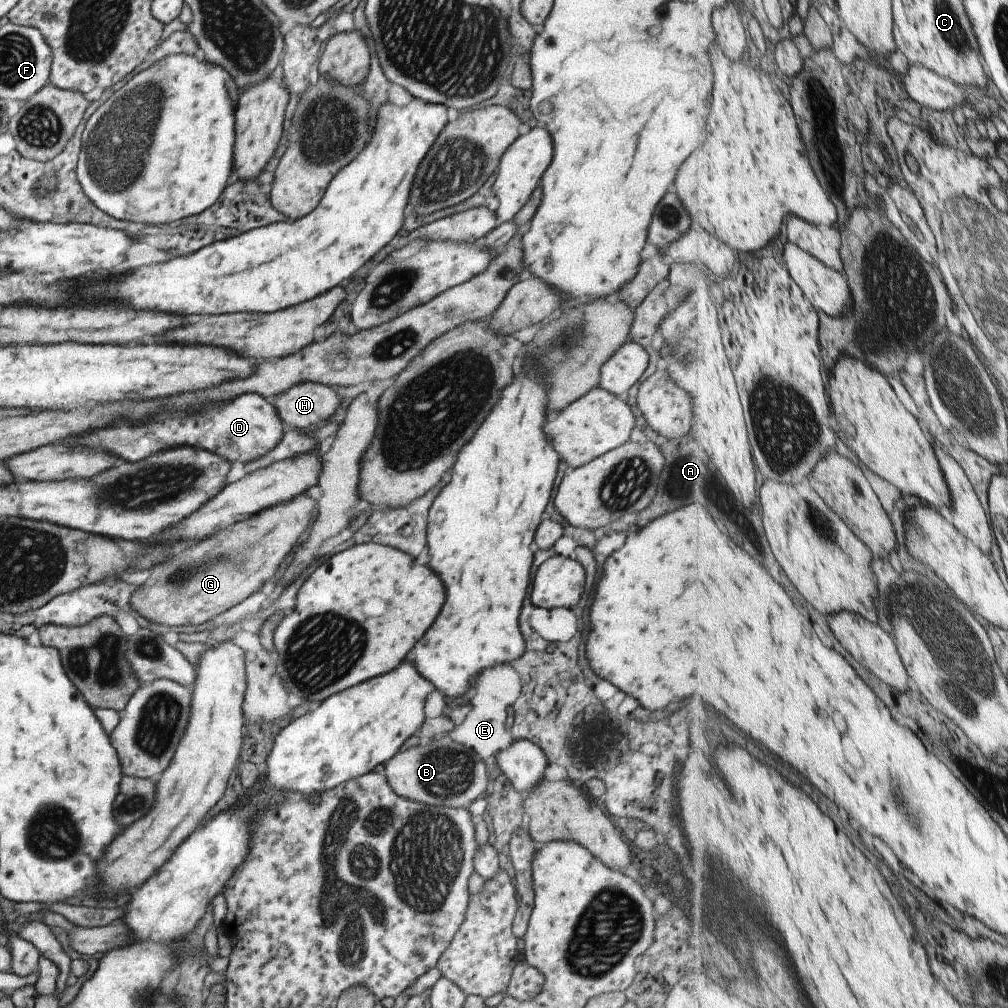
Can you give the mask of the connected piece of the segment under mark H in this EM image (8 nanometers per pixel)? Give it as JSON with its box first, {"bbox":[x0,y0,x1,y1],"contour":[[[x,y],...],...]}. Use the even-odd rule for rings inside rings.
{"bbox":[269,381,343,431],"contour":[[[305,381],[294,384],[286,391],[272,396],[269,398],[269,402],[277,411],[281,421],[285,422],[287,426],[303,431],[325,424],[325,422],[329,421],[329,417],[332,418],[332,414],[336,411],[336,408],[343,402],[343,398],[338,400],[336,397],[337,395],[333,386]]]}

